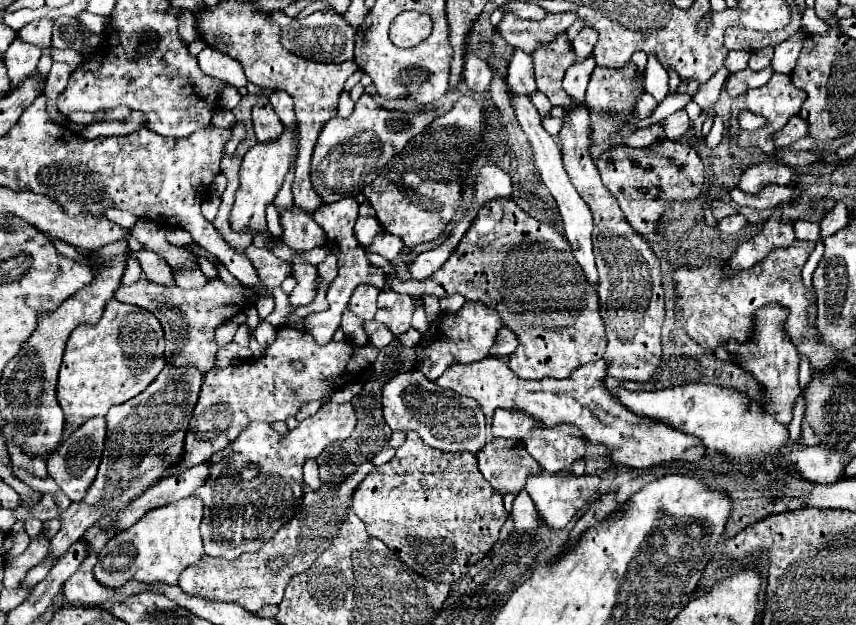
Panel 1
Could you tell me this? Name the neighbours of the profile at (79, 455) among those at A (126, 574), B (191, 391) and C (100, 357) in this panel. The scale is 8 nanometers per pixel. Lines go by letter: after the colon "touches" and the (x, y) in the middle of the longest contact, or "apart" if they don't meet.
A: apart
B: touches (98, 465)
C: touches (88, 419)

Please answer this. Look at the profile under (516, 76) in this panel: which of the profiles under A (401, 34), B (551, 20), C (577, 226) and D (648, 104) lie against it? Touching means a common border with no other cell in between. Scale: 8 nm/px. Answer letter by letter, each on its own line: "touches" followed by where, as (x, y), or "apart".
A: apart
B: touches (523, 50)
C: touches (518, 95)
D: apart

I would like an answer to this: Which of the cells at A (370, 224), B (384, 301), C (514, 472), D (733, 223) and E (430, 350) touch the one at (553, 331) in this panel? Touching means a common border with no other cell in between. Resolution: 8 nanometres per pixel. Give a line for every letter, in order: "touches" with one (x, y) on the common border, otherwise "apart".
A: apart
B: touches (409, 294)
C: apart
D: apart
E: touches (491, 307)

